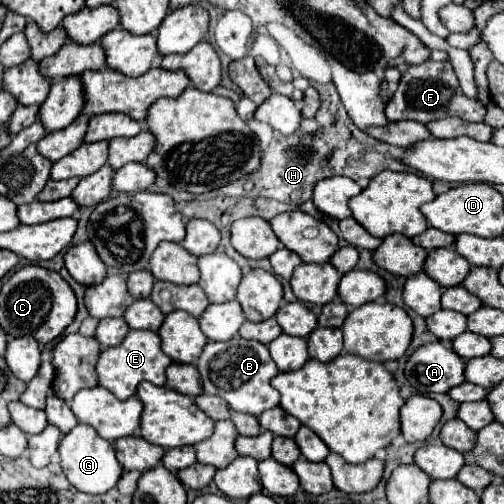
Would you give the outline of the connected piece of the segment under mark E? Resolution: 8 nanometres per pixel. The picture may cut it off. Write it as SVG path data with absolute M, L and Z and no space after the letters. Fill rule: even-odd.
M128 331L124 341L116 347L104 349L100 353L100 359L96 363L98 383L112 391L118 399L128 399L136 393L136 387L140 381L150 381L154 385L166 383L166 367L172 363L172 359L160 349L160 337L154 331Z

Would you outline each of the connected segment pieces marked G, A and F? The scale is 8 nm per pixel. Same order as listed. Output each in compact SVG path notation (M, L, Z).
M78 423L70 433L66 433L58 445L58 453L60 453L60 465L66 473L66 479L82 493L90 493L90 495L98 495L98 493L106 493L110 489L116 487L118 479L122 477L124 469L118 463L116 455L114 455L114 445L106 439L102 439L94 427L86 425L86 423Z
M428 343L410 355L404 375L422 395L446 393L464 381L464 359L442 343Z
M424 61L422 65L408 65L402 71L396 93L386 103L388 121L414 119L414 121L430 123L434 119L446 119L446 117L460 117L464 121L484 121L484 115L486 115L486 107L482 105L482 101L470 99L462 93L454 67L448 61L446 63Z

